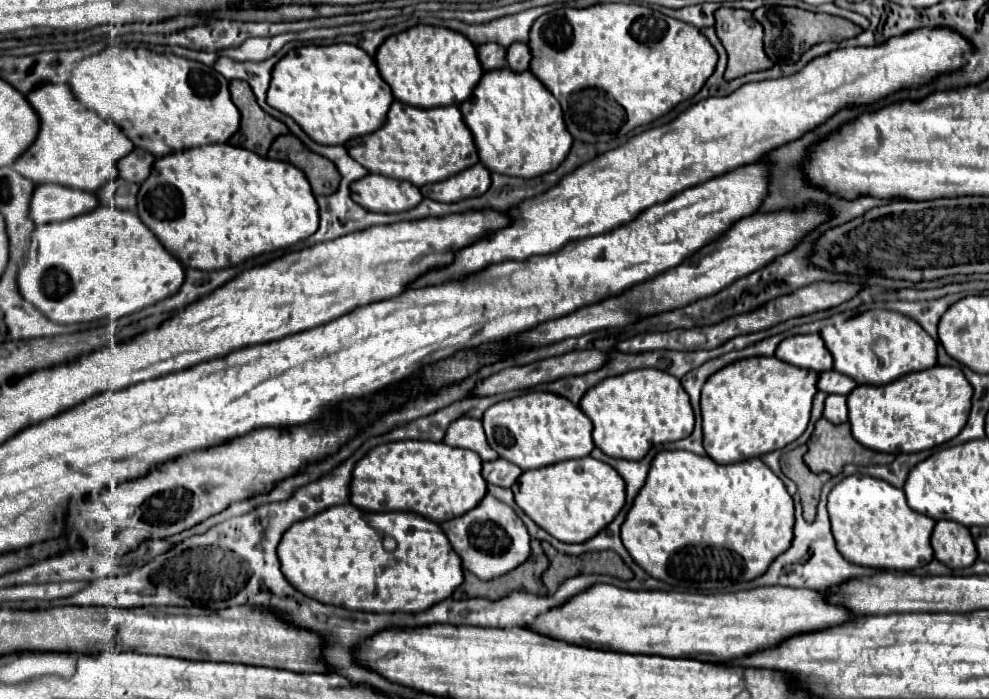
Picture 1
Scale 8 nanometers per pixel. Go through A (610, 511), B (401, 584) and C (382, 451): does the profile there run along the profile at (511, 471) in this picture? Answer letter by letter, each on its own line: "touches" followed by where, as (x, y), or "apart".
A: touches (516, 480)
B: apart
C: touches (482, 474)

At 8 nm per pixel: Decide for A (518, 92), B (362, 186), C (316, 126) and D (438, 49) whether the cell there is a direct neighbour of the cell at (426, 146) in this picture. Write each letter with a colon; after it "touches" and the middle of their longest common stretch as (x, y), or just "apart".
A: touches (470, 131)
B: touches (395, 178)
C: touches (375, 129)
D: touches (423, 107)

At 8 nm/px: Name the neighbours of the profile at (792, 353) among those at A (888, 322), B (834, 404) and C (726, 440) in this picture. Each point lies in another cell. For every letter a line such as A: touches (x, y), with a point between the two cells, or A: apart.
A: touches (827, 349)
B: apart
C: touches (795, 365)

